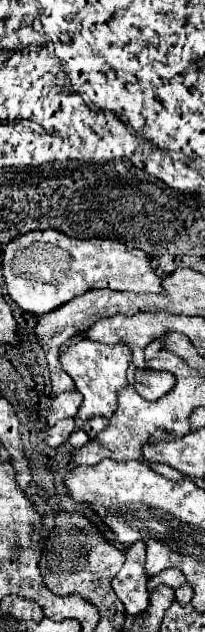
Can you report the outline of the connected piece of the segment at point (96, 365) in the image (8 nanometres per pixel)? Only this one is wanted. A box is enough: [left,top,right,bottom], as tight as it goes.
[62,339,132,429]

